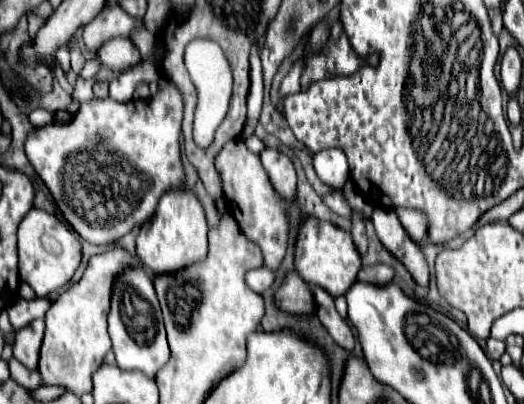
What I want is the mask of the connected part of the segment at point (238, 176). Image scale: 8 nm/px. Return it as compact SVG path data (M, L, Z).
M232 139L226 143L226 149L216 155L216 171L220 173L224 199L228 209L232 211L232 217L238 221L246 239L260 245L264 265L276 271L288 247L288 215L286 205L280 201L280 197L276 197L276 191L272 189L268 175L260 165L260 157L250 153L242 139Z

